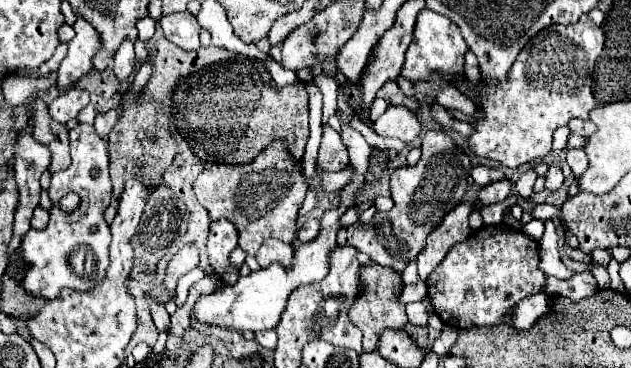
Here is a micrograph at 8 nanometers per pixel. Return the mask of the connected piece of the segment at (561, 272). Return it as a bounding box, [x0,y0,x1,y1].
[537,219,576,280]

